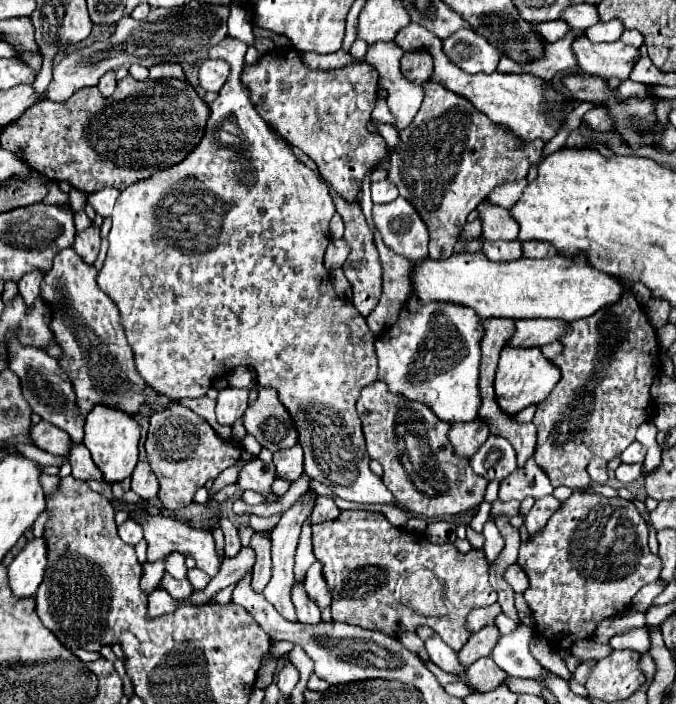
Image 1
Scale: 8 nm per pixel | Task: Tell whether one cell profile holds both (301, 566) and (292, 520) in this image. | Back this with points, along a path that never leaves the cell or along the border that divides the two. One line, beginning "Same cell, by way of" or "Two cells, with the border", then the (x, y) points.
Two cells, with the border (294, 585), (294, 564), (299, 537), (301, 534), (303, 523), (311, 514)

